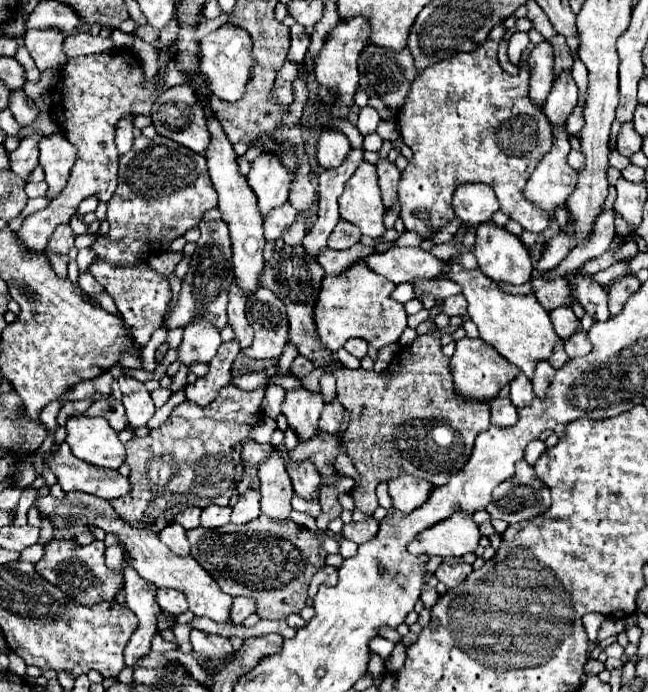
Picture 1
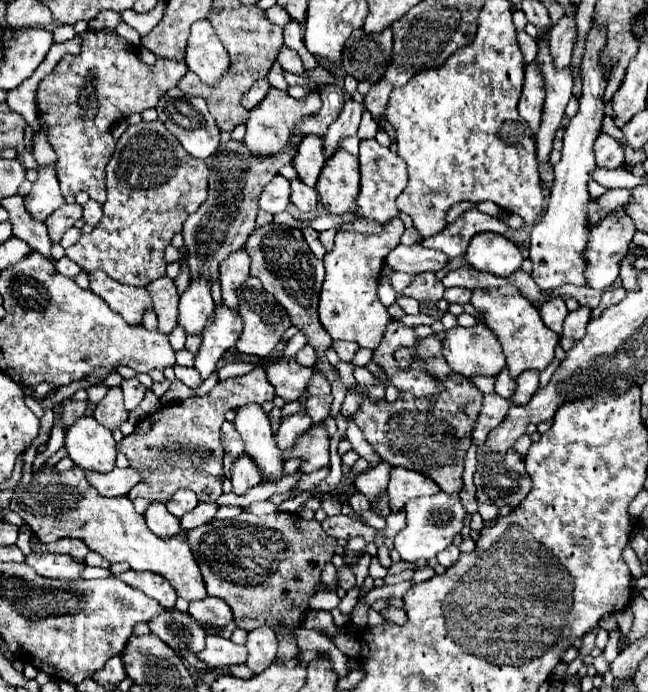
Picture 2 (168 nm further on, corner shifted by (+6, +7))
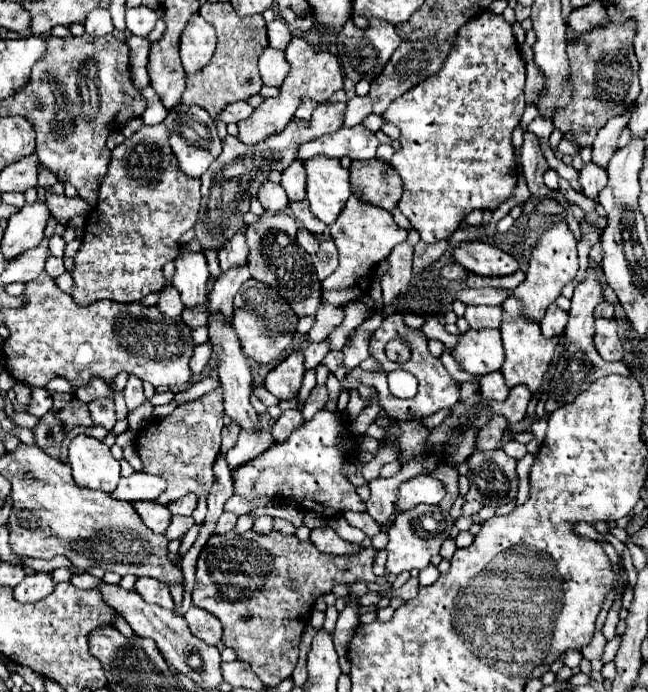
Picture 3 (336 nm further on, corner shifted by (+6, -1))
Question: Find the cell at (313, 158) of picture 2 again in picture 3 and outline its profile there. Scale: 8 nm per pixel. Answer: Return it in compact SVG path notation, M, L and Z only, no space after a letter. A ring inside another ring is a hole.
M294 161L290 167L286 167L280 183L288 195L288 201L302 201L306 197L306 193L304 193L304 163Z

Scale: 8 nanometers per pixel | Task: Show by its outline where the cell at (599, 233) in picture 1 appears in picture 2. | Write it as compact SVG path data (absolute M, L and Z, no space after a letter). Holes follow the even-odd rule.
M610 189L602 197L596 199L596 205L602 211L612 211L612 209L616 209L616 205L628 205L628 203L630 203L628 189Z

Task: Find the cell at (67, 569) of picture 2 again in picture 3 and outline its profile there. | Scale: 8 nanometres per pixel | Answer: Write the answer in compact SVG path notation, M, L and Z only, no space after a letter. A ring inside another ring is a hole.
M36 573L36 575L26 575L24 581L20 581L14 587L12 595L18 603L34 603L48 597L48 593L52 591L54 591L54 583L50 573Z

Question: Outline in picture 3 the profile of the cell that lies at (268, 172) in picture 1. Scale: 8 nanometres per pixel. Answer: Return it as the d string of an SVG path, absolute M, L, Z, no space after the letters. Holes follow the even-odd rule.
M292 37L290 45L284 53L286 53L286 61L290 63L290 73L286 75L286 79L280 87L280 93L272 99L264 99L262 105L256 107L248 119L238 123L238 129L240 129L238 139L246 145L254 145L254 143L282 131L290 123L290 119L296 113L302 99L310 97L320 104L328 102L336 91L342 89L342 79L344 79L342 69L340 69L340 63L332 51L328 51L320 45L312 45L300 37Z

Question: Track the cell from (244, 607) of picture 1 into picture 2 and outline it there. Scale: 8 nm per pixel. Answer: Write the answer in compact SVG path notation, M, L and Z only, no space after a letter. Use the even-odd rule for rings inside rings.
M206 597L204 601L194 601L194 603L190 603L188 613L198 621L204 621L210 625L220 625L220 627L228 625L234 619L230 605L220 597Z

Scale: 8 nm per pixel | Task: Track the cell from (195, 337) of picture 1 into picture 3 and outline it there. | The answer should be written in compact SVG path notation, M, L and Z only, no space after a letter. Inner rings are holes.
M180 251L176 257L176 273L172 285L180 291L186 307L196 307L206 301L206 281L210 277L204 253Z

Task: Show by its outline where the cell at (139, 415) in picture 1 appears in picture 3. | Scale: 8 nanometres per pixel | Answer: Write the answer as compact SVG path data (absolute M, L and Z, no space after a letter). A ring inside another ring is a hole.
M128 375L128 383L124 387L124 401L130 411L134 411L138 405L146 401L144 391L142 391L142 381L136 375Z

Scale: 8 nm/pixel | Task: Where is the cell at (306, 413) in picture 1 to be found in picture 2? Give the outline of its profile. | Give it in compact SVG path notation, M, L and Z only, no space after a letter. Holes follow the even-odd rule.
M278 359L272 365L268 365L266 373L268 381L276 389L276 395L282 397L286 403L298 401L312 379L312 369L296 365L294 359Z

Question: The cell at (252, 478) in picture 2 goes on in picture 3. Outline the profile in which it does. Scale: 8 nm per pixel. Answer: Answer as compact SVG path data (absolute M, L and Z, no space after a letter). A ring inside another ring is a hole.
M240 431L236 445L226 453L226 461L230 465L230 471L236 469L236 465L242 465L244 461L250 461L252 457L258 457L274 443L270 431Z

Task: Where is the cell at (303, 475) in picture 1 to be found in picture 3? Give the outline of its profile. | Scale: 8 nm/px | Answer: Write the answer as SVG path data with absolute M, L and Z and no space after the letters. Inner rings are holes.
M296 409L284 411L284 413L276 419L276 423L274 423L274 427L272 427L272 435L274 435L276 443L282 443L282 441L284 441L298 425L302 425L302 423L304 423L304 417L302 417L300 411L296 411Z

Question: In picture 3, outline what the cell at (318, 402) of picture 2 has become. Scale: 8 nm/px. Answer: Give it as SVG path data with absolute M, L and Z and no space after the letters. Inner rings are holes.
M316 385L310 391L308 399L304 401L304 407L302 407L304 419L312 419L316 415L316 411L326 407L326 401L328 401L328 389L326 389L326 385Z

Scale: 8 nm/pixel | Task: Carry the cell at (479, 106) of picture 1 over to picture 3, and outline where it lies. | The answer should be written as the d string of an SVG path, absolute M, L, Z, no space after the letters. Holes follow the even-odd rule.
M484 11L480 17L474 17L460 27L442 69L436 75L424 79L420 85L412 87L408 93L404 93L404 97L392 101L392 105L382 115L402 131L402 147L392 155L390 165L400 173L404 189L402 199L398 201L398 209L416 227L422 241L436 243L440 239L448 239L470 211L494 211L516 189L512 131L520 123L526 107L524 81L526 69L512 33L512 25L506 23L502 15Z

